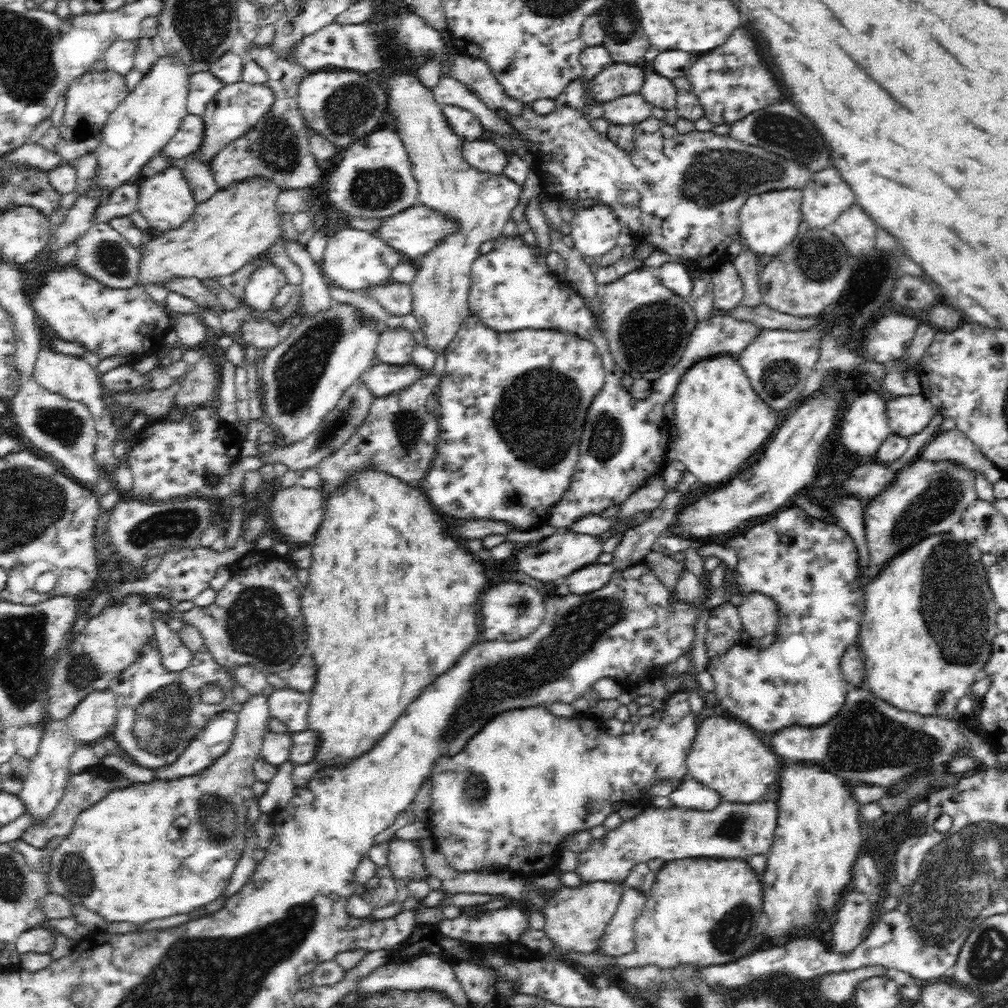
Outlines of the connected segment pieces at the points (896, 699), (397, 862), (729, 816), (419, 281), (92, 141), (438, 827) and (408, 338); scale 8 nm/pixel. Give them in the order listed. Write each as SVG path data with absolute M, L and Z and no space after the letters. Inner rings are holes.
M959 531L938 534L916 543L912 548L902 552L900 556L896 556L894 560L890 560L890 564L884 568L884 572L864 587L863 617L860 621L860 636L856 644L865 656L862 686L898 710L922 716L941 716L944 720L959 720L956 717L958 716L956 712L958 700L962 696L969 696L970 686L982 676L981 673L992 654L992 644L999 634L997 616L1000 607L992 599L992 591L988 586L987 573L984 572L983 563L980 560L968 560L968 556L972 556L972 552L974 552L974 548L964 541Z
M393 840L386 866L392 870L394 878L400 878L407 883L416 879L427 880L431 876L431 870L426 868L421 847L409 840Z
M777 800L754 804L721 801L718 808L708 812L650 806L615 830L607 831L604 838L592 841L588 850L577 855L575 872L586 883L622 885L632 867L653 858L664 862L700 858L746 861L754 854L766 854L771 850L778 815Z
M400 71L389 77L386 82L388 107L387 110L397 118L399 129L397 133L401 136L404 146L408 150L411 163L411 170L419 186L418 204L439 210L447 216L453 216L459 222L459 230L456 235L450 235L439 245L436 245L425 257L415 261L418 269L415 272L413 281L408 284L412 291L411 312L420 325L424 344L432 352L440 354L450 344L463 326L463 322L470 316L468 305L468 292L471 284L471 272L474 269L474 262L480 256L480 244L486 240L500 238L504 224L511 219L510 214L516 208L520 200L522 185L514 182L503 173L482 172L473 168L466 160L463 160L463 140L452 133L448 127L446 117L440 111L439 105L433 99L433 92L425 88L419 82L417 75L412 71Z
M90 70L80 75L65 93L65 111L59 126L61 139L56 143L55 154L64 162L70 162L93 153L100 144L102 127L129 95L125 77L114 71Z
M680 691L674 693L664 700L665 706L662 710L654 711L654 713L640 718L640 722L634 725L634 732L614 736L604 731L602 725L593 718L584 718L576 716L573 718L557 717L554 713L550 713L546 708L522 708L516 712L504 712L502 716L496 716L496 720L490 720L488 726L482 728L482 732L478 732L472 737L462 752L455 754L453 757L440 758L435 762L430 778L431 789L431 809L432 815L429 815L428 823L431 827L431 838L436 842L438 850L443 854L446 863L452 869L467 872L502 872L508 871L522 877L531 877L536 872L542 874L542 868L546 870L543 874L548 873L548 868L558 864L558 854L562 854L562 846L556 842L562 842L564 836L576 834L580 831L592 830L596 825L602 825L606 820L606 816L613 812L618 812L620 808L637 802L642 792L646 792L648 788L652 788L657 782L671 782L677 785L686 777L686 758L697 734L698 722L696 717L690 713L690 704L688 703L688 693ZM500 836L524 836L524 840L532 840L532 842L550 842L550 844L506 844L504 838Z
M402 327L390 328L379 335L374 356L378 362L392 366L408 365L412 352L418 342Z

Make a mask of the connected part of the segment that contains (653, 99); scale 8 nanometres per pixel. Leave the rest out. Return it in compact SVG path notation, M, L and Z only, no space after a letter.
M651 70L645 76L640 95L649 105L670 110L676 106L676 88L671 80Z

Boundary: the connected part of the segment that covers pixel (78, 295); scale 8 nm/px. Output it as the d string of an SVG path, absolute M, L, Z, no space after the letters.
M76 266L46 271L34 291L31 306L34 308L42 329L53 338L84 346L87 351L96 354L100 360L120 357L123 364L130 366L132 361L138 358L157 356L158 352L166 346L165 336L173 328L169 310L164 304L154 302L143 286L136 285L129 289L108 288L102 283L83 275L82 271L76 269Z

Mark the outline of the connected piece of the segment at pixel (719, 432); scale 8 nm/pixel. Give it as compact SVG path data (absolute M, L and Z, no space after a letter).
M730 355L710 357L691 366L680 379L673 396L675 420L672 423L673 437L667 448L667 460L679 460L686 465L687 471L696 477L697 482L708 484L711 488L727 485L734 477L740 476L758 456L780 424L780 412L757 395L744 375L737 358Z

